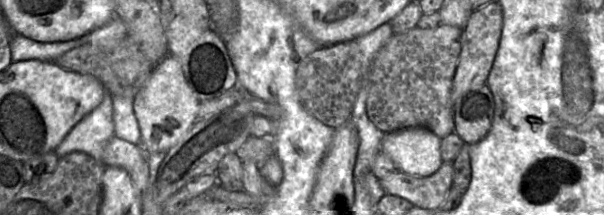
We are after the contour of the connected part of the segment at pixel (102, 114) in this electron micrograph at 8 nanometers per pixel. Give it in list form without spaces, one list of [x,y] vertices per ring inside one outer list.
[[[104,88],[104,97],[99,106],[73,127],[55,151],[58,158],[75,151],[84,152],[104,164],[104,148],[114,135],[112,96]]]

